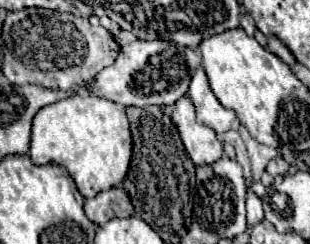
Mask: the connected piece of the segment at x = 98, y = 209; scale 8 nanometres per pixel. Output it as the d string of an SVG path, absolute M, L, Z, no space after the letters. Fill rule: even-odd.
M114 187L114 189L102 191L96 197L86 199L84 211L86 211L88 219L94 221L96 225L104 225L112 217L116 217L116 219L134 217L132 201L128 199L128 193L122 187Z

